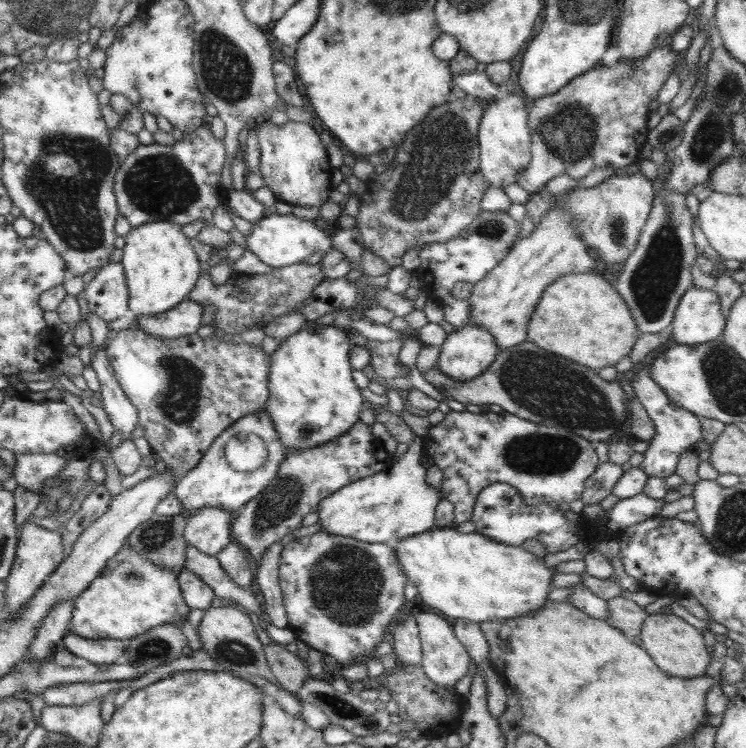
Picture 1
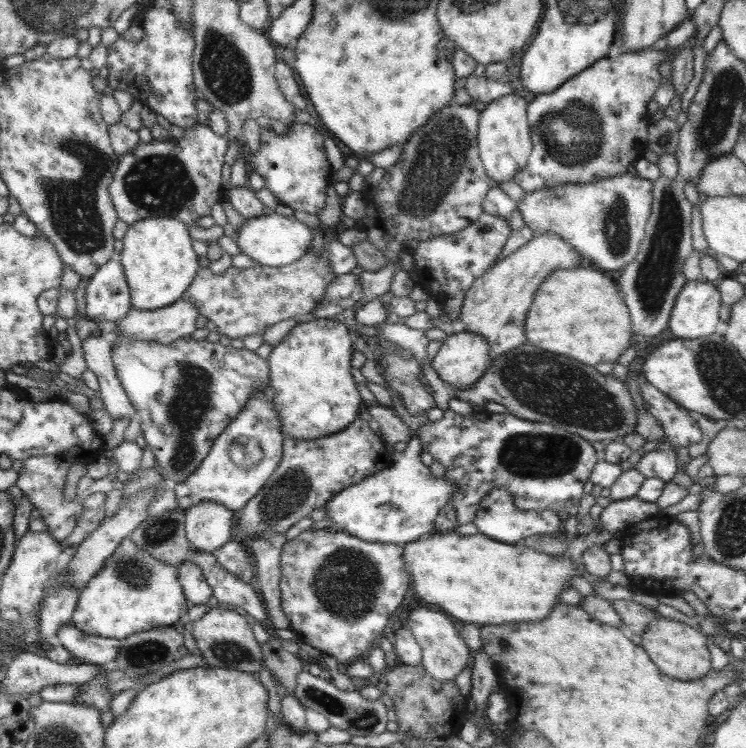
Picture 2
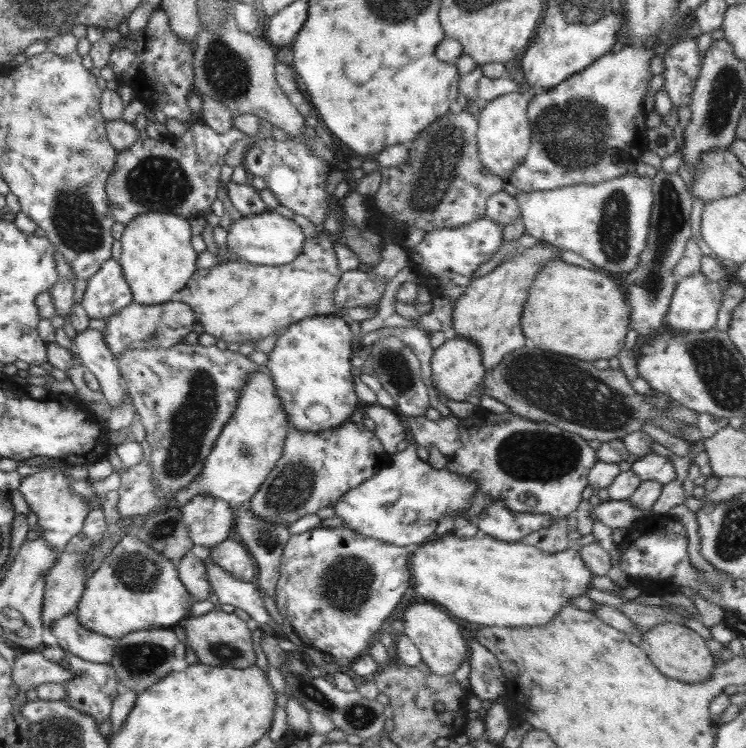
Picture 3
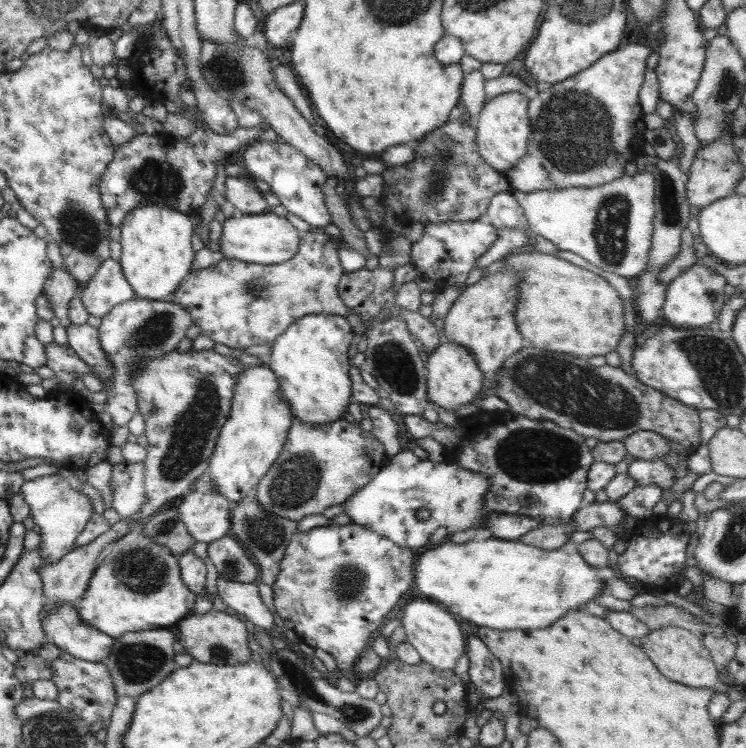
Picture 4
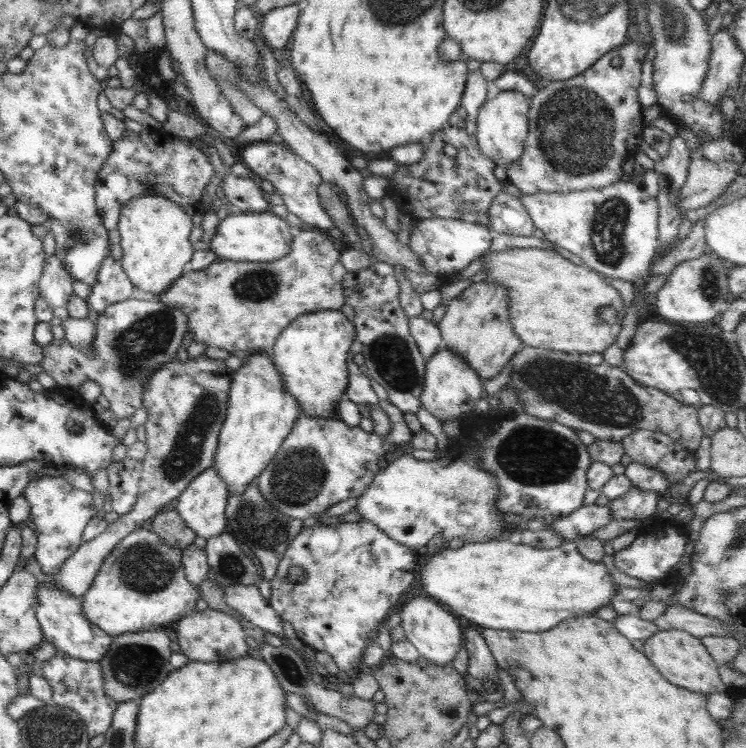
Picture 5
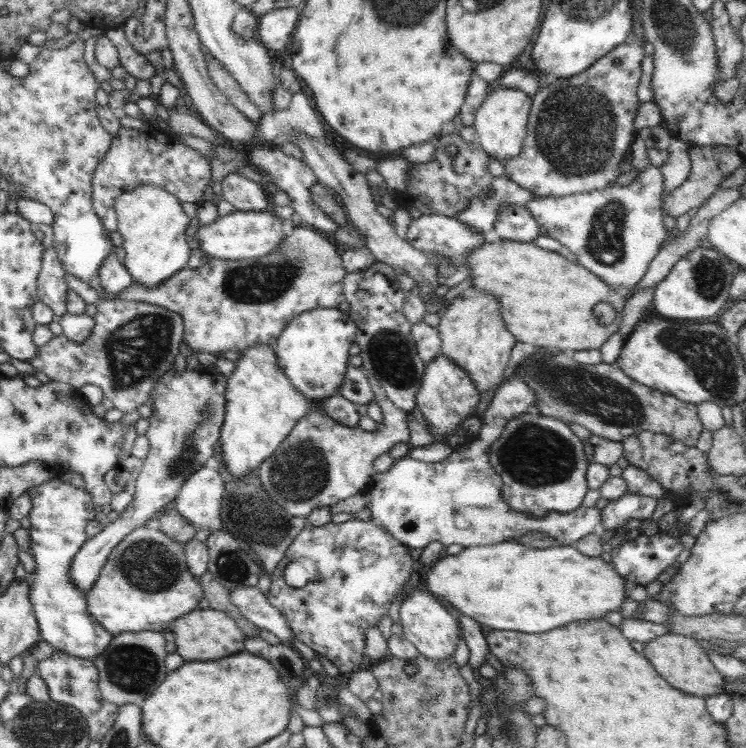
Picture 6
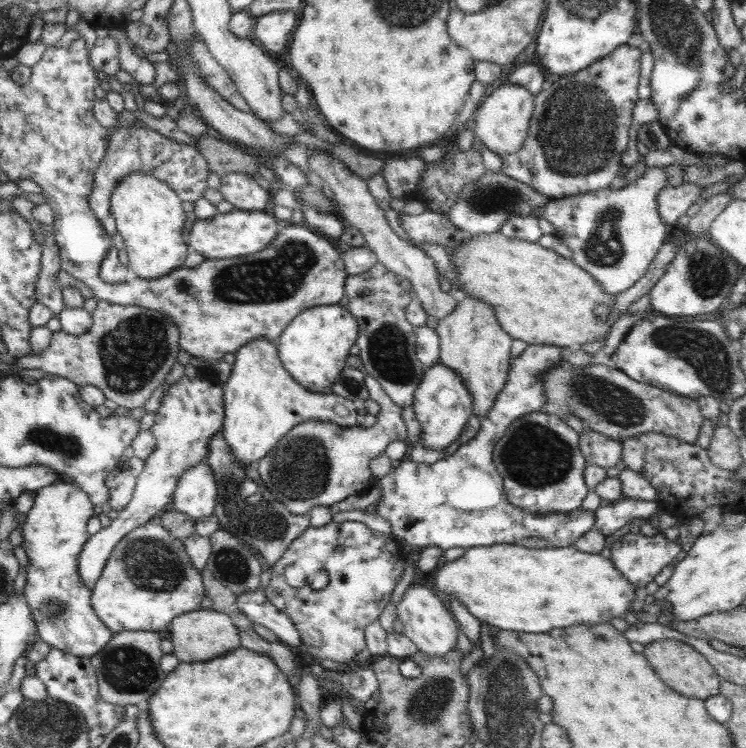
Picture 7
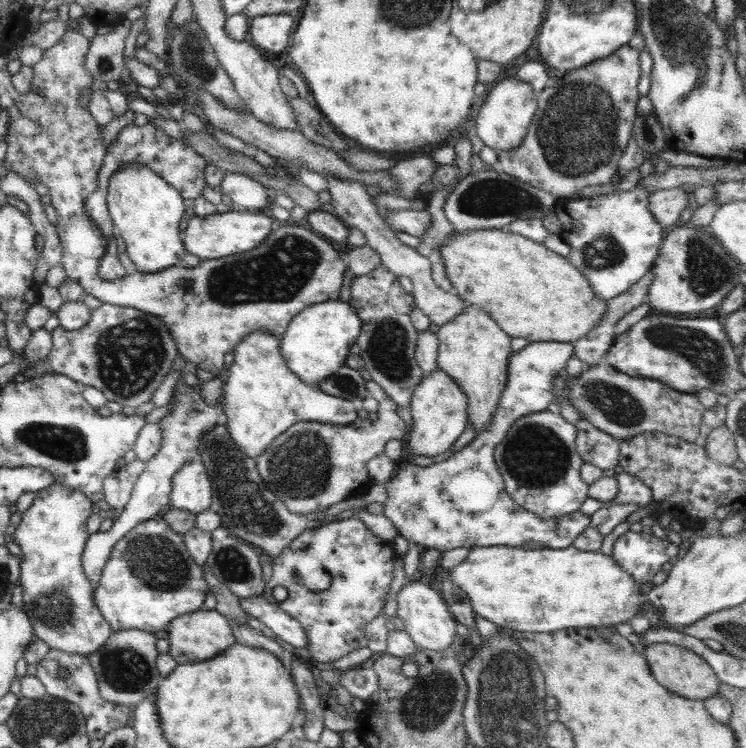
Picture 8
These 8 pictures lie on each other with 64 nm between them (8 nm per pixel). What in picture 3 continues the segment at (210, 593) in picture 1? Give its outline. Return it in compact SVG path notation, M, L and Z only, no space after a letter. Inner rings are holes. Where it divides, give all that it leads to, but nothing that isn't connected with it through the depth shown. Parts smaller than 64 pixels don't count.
M188 554L176 562L176 565L180 580L184 588L193 596L194 602L208 599L211 584L202 560Z

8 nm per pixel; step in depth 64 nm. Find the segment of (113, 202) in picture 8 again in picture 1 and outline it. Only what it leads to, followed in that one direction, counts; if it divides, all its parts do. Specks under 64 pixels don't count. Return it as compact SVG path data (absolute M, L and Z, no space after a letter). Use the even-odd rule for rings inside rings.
M147 222L132 227L124 237L121 260L128 292L129 309L136 318L166 312L186 300L201 275L200 261L181 225L168 222Z

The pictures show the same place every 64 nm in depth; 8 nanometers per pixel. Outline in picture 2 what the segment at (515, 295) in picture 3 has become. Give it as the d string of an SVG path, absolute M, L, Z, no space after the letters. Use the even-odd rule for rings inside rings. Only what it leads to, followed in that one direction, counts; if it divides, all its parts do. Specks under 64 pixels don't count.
M545 230L542 234L534 236L526 245L512 252L494 266L490 267L480 278L471 284L461 306L459 320L464 323L465 330L476 332L485 337L489 344L489 357L498 358L501 354L527 342L525 335L525 318L534 300L535 290L539 289L540 283L555 270L571 269L577 266L590 266L582 255L570 246L559 234L553 230Z

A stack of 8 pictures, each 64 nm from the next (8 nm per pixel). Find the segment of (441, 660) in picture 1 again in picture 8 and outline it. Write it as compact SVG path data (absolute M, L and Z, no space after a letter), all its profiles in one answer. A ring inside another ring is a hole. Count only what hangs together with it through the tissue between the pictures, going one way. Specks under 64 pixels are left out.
M414 578L400 589L397 593L397 616L405 626L404 630L409 637L417 644L419 649L432 650L432 652L442 652L448 650L454 642L456 625L458 622L453 618L448 610L448 605L440 596L439 591Z

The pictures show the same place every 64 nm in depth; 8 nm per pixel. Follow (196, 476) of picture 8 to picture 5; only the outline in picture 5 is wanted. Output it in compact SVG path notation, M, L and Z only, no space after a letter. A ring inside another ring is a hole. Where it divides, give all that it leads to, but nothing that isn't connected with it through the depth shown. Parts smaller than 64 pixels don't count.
M208 467L188 483L172 507L197 536L208 540L222 533L227 527L226 504L229 495L227 489L225 482L221 480L214 468Z

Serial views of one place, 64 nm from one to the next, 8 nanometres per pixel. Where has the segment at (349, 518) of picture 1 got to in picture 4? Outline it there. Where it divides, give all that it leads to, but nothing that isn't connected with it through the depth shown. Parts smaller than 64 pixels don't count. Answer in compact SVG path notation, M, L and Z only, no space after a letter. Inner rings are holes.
M402 450L388 458L378 474L366 486L360 487L341 506L343 514L351 518L351 523L372 529L381 537L388 538L398 546L416 549L429 542L429 538L440 526L445 526L449 537L455 532L468 528L485 528L482 505L490 488L489 480L480 473L463 469L450 461L434 464L430 459L416 457L412 450Z

